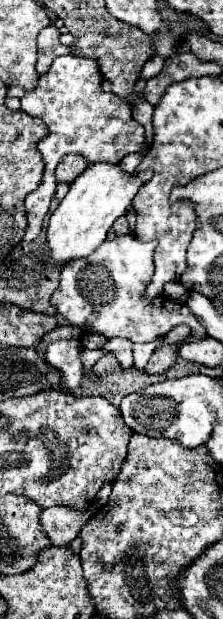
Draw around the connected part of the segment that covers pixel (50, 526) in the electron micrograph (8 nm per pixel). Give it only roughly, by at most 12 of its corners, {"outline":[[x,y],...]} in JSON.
{"outline":[[52,506],[40,524],[52,544],[70,544],[88,522],[86,512]]}

